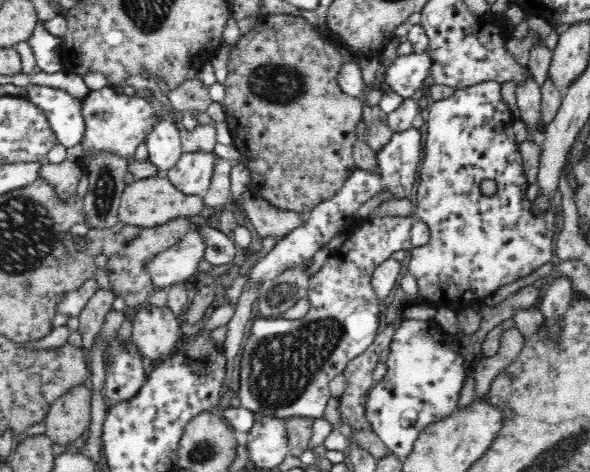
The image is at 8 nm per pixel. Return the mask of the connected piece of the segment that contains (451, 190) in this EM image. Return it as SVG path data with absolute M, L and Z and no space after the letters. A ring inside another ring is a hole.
M484 81L456 89L450 97L435 101L429 111L424 112L424 119L427 135L418 173L415 213L419 220L429 226L431 238L423 247L411 249L407 269L417 282L418 292L384 306L383 321L387 326L393 325L398 319L398 312L405 312L411 304L429 305L435 311L446 308L455 313L484 304L485 298L493 296L500 287L533 273L541 265L549 264L553 257L555 215L550 210L536 213L536 203L527 198L530 184L520 144L513 130L517 118L513 117L511 108L502 100L499 84L496 81ZM483 181L495 182L497 188L493 195L483 195Z

